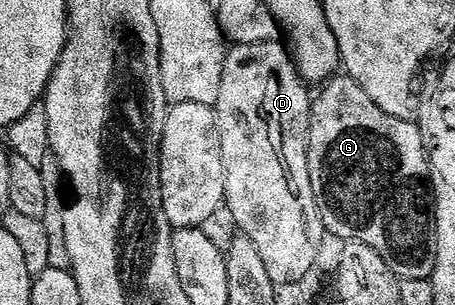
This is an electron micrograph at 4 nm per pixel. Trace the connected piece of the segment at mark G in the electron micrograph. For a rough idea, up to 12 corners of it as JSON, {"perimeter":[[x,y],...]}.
{"perimeter":[[348,75],[311,100],[326,232],[402,281],[438,254],[426,139]]}

